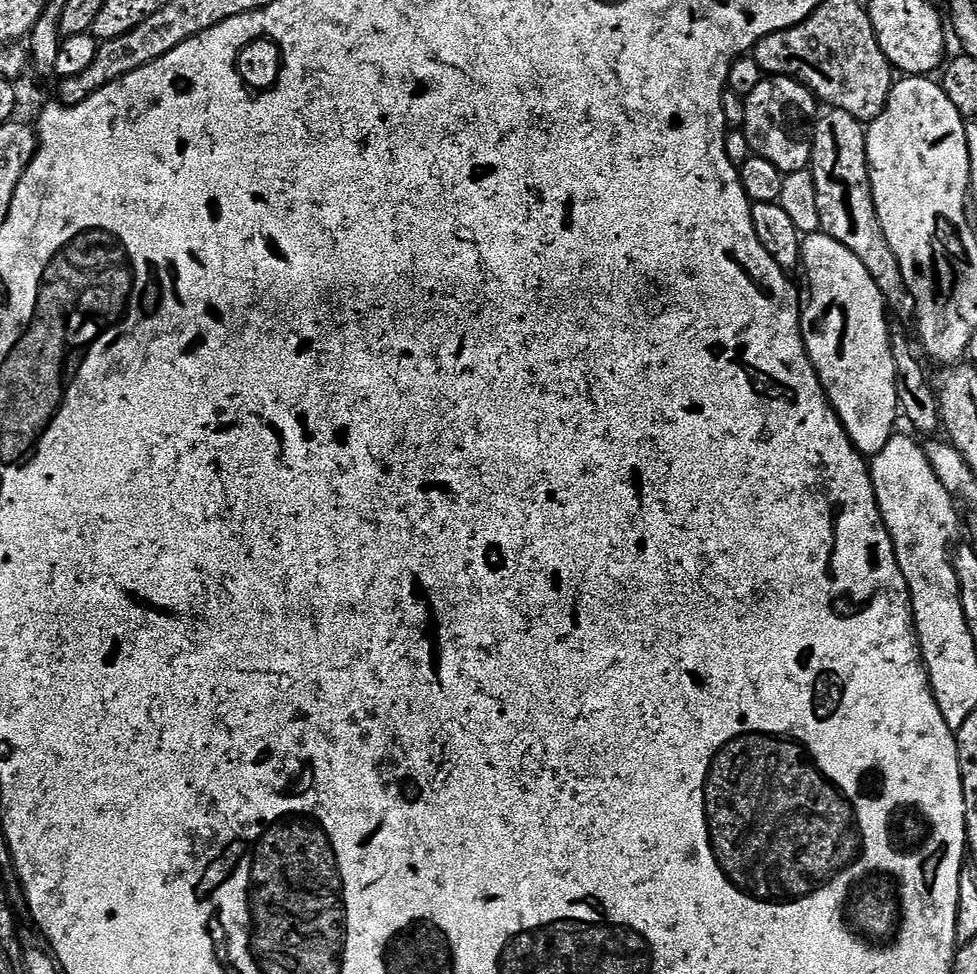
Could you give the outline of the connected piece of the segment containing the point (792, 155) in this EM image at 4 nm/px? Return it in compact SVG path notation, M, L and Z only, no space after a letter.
M765 75L758 87L743 97L745 122L742 134L748 139L751 155L774 162L780 172L800 172L812 163L812 133L816 130L818 101L816 95L788 76Z

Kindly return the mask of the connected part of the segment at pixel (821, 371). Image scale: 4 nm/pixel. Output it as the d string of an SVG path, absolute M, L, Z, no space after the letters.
M819 230L813 232L813 236L805 235L802 240L802 272L803 275L808 275L808 288L812 293L806 296L806 303L803 305L800 314L800 333L804 339L808 356L812 360L814 370L819 374L824 392L828 395L828 401L832 403L832 408L836 411L836 415L843 422L844 428L848 432L848 437L851 438L852 443L865 457L871 458L876 453L881 452L886 446L886 442L892 439L894 435L892 427L896 424L896 416L898 420L900 406L900 399L896 393L896 367L894 366L894 354L892 353L892 337L890 335L890 327L888 328L890 313L885 305L884 296L874 282L874 278L870 278L870 270L866 270L866 266L862 266L862 262L858 262L858 258L854 258L854 254L850 254L850 250L846 250L846 246L842 246L842 242L830 238L826 233Z

